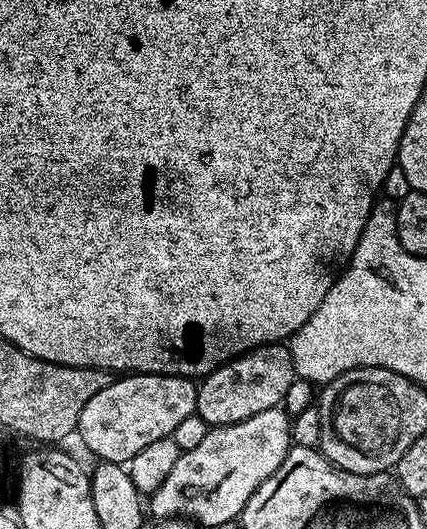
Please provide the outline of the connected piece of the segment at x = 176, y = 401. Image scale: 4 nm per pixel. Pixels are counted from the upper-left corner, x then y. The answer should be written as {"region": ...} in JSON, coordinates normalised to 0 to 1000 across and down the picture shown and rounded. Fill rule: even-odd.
{"region":[[[293,707],[265,715],[239,743],[211,750],[183,809],[183,824],[234,871],[297,877],[342,841],[410,819],[426,796],[459,783],[461,726],[429,709]]]}

